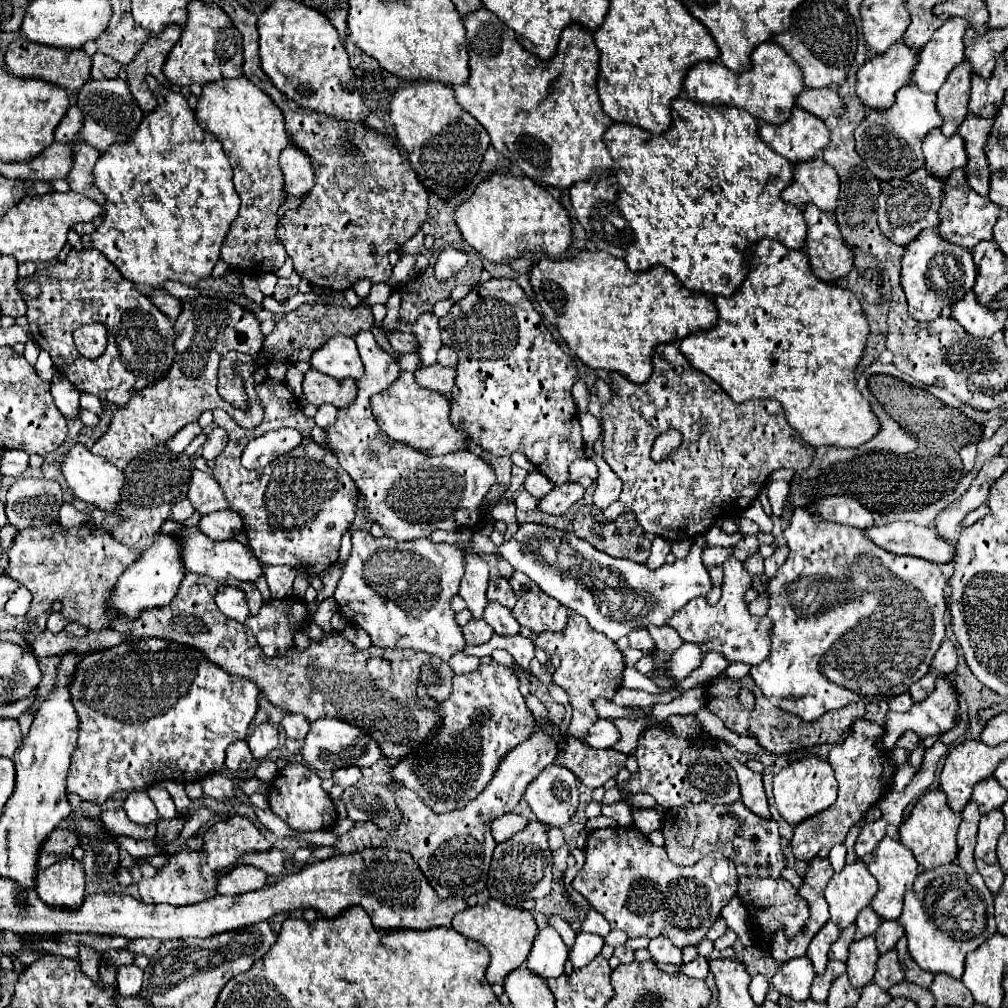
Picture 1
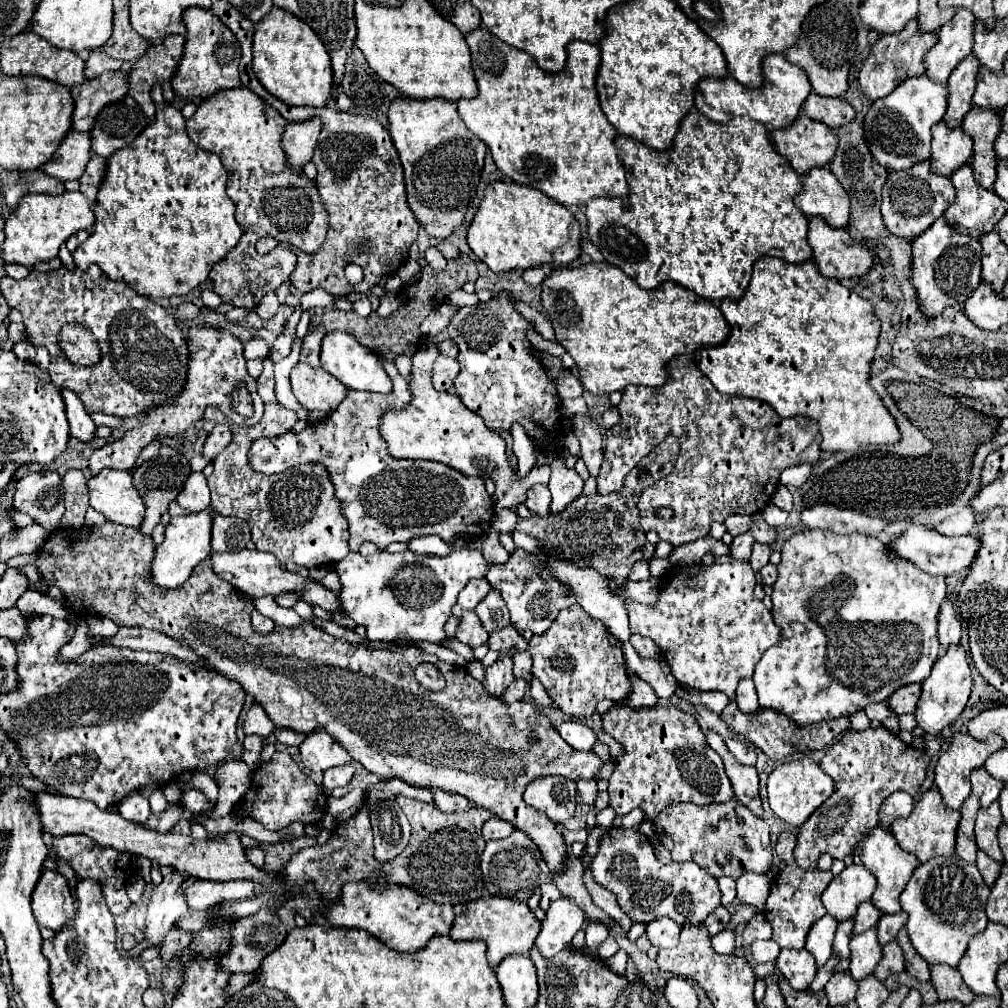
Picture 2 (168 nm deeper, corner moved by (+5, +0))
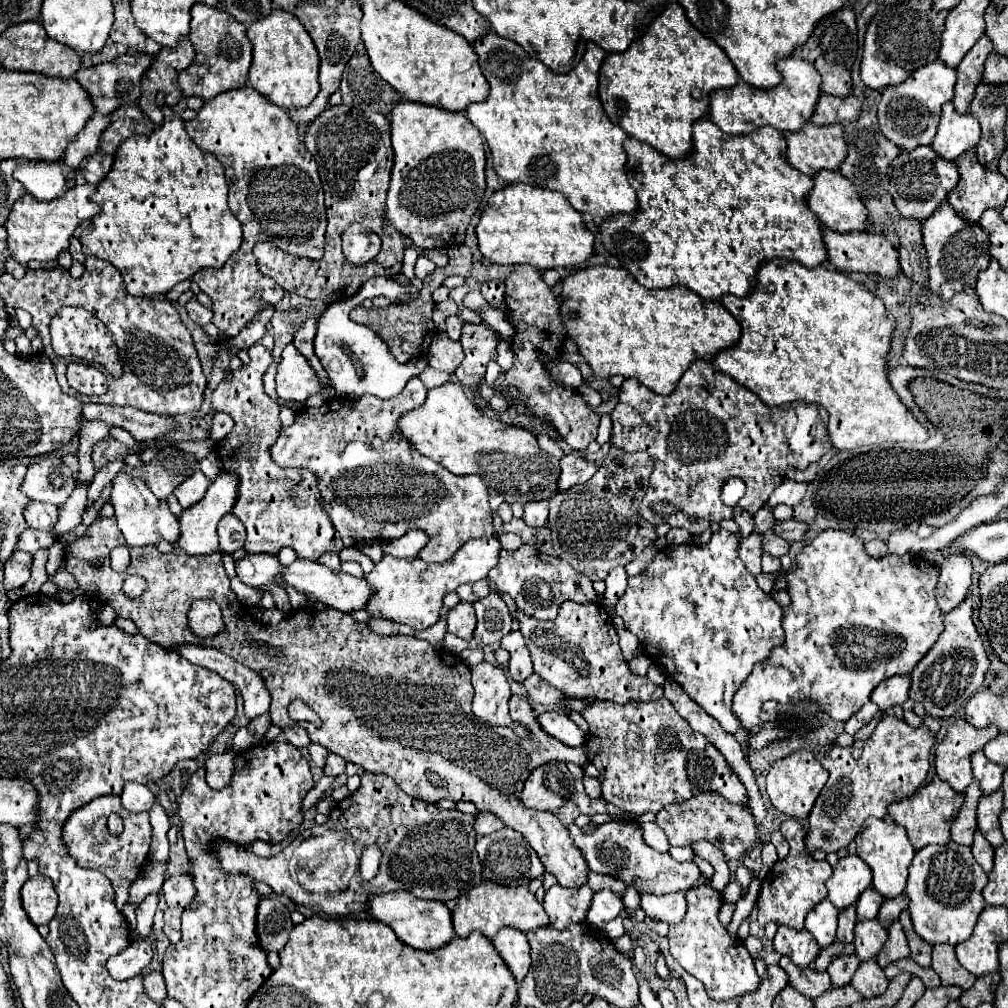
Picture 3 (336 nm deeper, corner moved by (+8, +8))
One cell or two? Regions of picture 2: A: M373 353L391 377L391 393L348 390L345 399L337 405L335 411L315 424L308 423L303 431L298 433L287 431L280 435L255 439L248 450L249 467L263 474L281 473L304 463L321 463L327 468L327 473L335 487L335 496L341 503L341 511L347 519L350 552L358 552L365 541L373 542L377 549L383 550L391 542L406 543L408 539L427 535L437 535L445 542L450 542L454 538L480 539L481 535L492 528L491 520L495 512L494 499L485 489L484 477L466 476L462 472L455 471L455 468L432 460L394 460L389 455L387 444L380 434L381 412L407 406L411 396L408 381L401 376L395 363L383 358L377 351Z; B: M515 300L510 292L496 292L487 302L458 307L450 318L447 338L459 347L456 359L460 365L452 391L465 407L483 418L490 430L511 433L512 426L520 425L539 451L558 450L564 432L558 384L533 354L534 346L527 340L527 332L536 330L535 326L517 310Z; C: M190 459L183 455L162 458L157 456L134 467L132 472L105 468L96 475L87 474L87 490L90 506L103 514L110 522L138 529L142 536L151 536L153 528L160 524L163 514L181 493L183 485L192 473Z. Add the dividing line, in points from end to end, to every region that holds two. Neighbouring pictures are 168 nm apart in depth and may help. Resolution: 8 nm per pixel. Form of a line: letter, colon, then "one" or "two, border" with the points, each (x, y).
A: one
B: one
C: two, border (130, 472), (131, 481), (144, 505), (143, 519), (138, 528)

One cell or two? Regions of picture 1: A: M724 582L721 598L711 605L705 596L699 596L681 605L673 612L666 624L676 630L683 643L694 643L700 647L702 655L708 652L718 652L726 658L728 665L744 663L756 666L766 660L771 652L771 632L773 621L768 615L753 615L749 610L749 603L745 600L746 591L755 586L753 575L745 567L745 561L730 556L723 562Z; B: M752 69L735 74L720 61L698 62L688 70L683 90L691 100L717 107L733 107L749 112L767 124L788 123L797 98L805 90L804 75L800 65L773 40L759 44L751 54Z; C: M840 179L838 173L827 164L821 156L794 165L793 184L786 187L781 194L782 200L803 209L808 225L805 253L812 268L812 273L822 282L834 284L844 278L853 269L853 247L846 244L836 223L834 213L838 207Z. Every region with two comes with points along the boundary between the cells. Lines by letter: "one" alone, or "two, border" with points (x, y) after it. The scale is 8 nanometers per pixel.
A: one
B: one
C: two, border (802, 208), (807, 204), (813, 204), (823, 211), (833, 214)

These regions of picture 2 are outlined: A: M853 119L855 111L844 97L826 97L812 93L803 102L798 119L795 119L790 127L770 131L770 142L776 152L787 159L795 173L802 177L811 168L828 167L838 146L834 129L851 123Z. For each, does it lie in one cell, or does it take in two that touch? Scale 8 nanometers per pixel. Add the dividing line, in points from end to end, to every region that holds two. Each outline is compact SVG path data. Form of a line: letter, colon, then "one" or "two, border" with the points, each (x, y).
A: two, border (801, 112), (817, 120), (833, 129)

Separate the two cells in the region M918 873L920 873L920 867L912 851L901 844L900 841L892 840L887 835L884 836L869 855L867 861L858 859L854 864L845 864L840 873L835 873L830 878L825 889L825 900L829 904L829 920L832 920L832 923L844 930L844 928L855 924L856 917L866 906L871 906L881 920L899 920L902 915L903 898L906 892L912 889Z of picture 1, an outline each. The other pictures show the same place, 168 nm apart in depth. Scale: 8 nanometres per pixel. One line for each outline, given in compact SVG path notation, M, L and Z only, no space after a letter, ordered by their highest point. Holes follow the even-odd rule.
M884 836L876 845L874 851L866 861L870 874L878 881L879 890L872 899L870 906L880 916L881 920L899 920L902 915L903 898L912 889L916 876L920 873L920 867L912 851L906 848L900 841L892 840L890 836Z
M858 859L854 864L845 864L840 873L830 878L825 889L829 920L841 930L855 924L860 911L870 906L878 890L878 881L870 874L866 861Z

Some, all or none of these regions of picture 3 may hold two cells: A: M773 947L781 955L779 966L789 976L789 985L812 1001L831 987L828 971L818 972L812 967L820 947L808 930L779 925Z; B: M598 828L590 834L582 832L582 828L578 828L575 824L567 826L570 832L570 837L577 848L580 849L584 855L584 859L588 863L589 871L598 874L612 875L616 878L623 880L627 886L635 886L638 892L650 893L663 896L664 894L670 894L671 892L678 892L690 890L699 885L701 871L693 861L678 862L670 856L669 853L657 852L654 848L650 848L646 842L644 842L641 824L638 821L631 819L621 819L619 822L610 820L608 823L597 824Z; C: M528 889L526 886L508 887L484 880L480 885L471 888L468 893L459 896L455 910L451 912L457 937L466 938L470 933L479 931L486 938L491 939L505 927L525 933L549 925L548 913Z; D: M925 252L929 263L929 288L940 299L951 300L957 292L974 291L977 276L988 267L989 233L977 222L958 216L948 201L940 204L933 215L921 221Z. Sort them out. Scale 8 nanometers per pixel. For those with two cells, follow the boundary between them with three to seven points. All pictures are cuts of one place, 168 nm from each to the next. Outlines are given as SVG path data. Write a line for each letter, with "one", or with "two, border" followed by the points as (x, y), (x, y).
A: two, border (781, 956), (786, 955), (792, 962), (801, 967), (811, 966)
B: one
C: one
D: one

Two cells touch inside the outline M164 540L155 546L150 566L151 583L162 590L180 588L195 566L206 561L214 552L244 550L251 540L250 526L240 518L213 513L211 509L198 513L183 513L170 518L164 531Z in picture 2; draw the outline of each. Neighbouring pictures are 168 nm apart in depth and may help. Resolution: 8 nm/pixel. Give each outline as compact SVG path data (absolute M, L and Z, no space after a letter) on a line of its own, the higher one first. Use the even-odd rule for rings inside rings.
M211 509L198 513L183 513L170 518L164 531L164 540L155 546L153 561L150 566L151 583L162 590L174 590L180 588L191 575L195 566L206 561L212 554L211 548Z
M213 513L210 543L212 551L244 550L251 538L250 526L244 520Z

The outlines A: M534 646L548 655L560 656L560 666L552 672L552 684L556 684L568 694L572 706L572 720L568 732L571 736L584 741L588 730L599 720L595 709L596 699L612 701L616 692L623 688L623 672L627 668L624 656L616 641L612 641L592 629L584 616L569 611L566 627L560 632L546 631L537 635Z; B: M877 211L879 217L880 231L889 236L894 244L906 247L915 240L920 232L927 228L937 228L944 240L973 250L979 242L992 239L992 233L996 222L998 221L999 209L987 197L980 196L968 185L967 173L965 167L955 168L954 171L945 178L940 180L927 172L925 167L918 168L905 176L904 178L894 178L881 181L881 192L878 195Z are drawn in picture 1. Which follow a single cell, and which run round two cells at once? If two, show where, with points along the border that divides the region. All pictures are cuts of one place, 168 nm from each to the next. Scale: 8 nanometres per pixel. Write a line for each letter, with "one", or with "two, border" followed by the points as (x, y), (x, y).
A: one
B: two, border (944, 180), (940, 206), (937, 212), (938, 226)

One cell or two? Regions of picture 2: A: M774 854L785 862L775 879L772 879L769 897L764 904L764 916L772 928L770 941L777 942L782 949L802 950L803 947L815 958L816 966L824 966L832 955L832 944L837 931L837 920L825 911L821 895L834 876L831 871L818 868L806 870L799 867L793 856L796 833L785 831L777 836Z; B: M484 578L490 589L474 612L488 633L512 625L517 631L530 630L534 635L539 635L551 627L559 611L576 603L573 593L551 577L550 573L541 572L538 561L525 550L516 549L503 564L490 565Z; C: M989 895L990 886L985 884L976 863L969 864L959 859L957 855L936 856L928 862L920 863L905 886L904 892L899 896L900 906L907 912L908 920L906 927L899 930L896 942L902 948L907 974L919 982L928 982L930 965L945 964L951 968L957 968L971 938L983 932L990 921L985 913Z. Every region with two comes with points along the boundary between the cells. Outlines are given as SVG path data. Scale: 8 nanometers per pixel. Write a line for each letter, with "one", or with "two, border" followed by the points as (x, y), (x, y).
A: two, border (826, 914), (808, 930), (804, 946)
B: two, border (490, 588), (493, 587), (502, 597), (509, 613), (511, 624)
C: two, border (906, 927), (906, 933), (912, 947), (930, 964)

